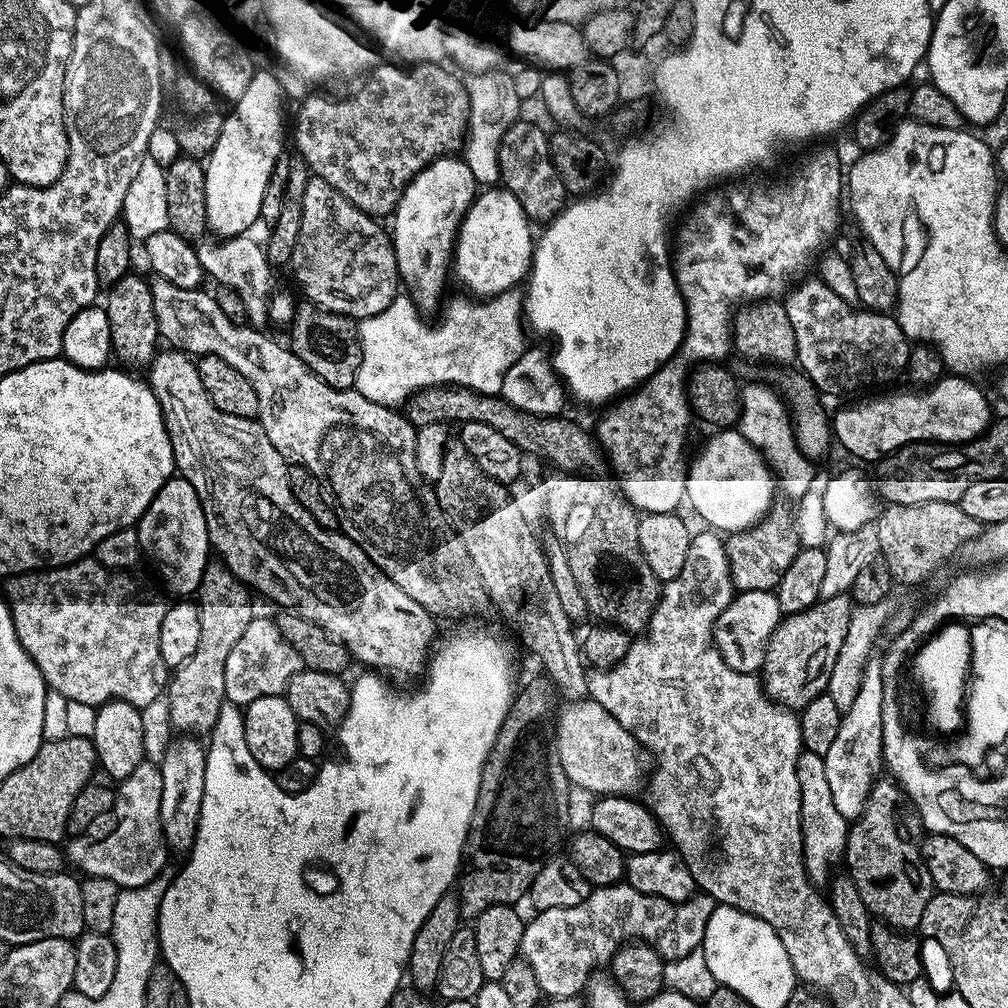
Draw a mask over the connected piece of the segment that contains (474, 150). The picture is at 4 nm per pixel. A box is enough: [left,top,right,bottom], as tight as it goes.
[462,70,522,186]

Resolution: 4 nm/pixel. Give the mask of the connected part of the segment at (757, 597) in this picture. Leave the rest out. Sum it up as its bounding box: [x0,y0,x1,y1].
[712,590,782,673]

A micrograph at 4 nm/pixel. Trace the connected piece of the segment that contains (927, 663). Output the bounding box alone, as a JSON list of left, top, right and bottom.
[890,615,968,736]

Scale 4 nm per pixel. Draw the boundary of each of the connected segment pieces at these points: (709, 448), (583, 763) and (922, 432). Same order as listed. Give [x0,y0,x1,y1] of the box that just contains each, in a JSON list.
[[687,429,774,534],[556,698,646,796],[830,374,992,462]]

